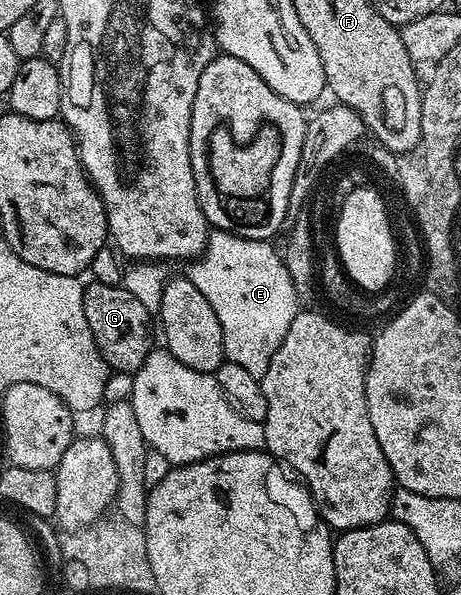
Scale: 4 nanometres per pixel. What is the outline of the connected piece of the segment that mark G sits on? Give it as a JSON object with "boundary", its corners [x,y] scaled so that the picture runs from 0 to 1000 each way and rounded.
{"boundary":[[[195,471],[180,479],[178,496],[182,497],[182,533],[191,536],[191,551],[200,551],[208,585],[226,598],[230,613],[239,617],[241,624],[258,629],[291,630],[312,612],[315,602],[323,598],[330,587],[330,576],[325,576],[328,523],[317,521],[312,511],[304,511],[304,504],[295,504],[295,497],[286,497],[286,491],[278,491],[267,479],[245,481]]]}

